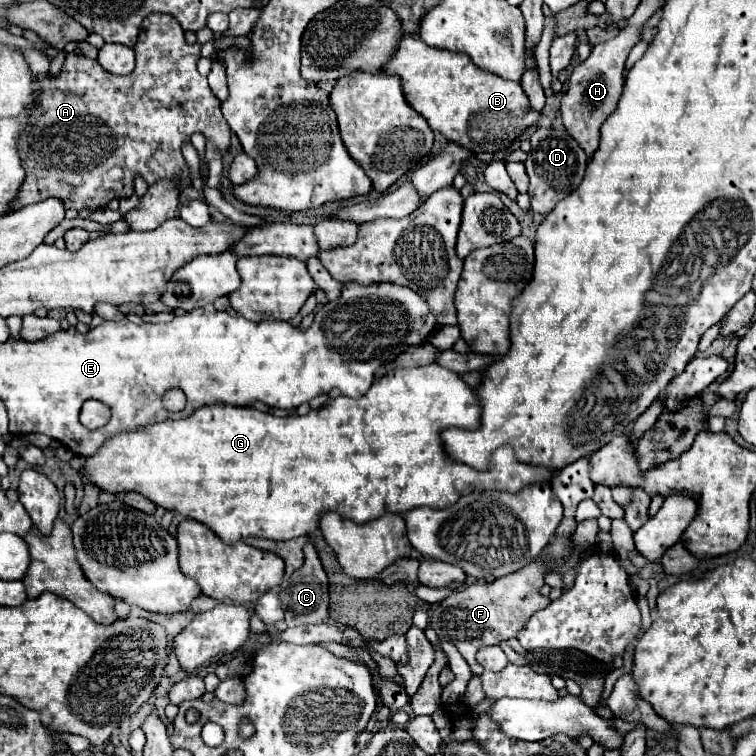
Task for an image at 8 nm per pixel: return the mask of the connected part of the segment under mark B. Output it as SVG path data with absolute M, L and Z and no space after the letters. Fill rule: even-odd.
M405 35L401 39L401 47L397 55L385 65L385 73L393 73L401 77L407 101L413 105L413 109L419 115L427 119L433 131L443 133L449 141L469 149L471 153L479 153L479 151L497 153L501 149L507 149L521 137L525 129L537 125L541 119L541 113L529 107L529 97L525 95L519 83L505 81L493 73L485 73L477 65L473 65L473 61L465 53L449 53L445 49L429 47L419 37Z

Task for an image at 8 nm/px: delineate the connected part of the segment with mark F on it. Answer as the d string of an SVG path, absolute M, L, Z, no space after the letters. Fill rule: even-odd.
M553 537L547 543L545 551L541 551L541 555L533 563L529 563L529 567L523 567L513 575L499 577L493 583L471 583L467 589L457 591L451 597L437 603L429 617L431 627L435 629L439 639L455 645L457 651L465 657L465 661L473 665L473 657L481 647L499 645L515 637L535 611L551 603L547 597L539 593L539 589L543 587L545 575L551 573L561 559L569 557L569 553L571 553L571 539Z

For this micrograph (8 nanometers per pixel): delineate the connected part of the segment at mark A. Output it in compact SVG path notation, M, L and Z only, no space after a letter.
M151 13L141 25L135 55L135 69L121 77L105 71L95 59L67 53L63 69L57 77L45 77L35 83L35 107L31 111L31 123L19 141L19 153L27 177L17 199L13 201L13 209L21 209L23 205L31 205L47 197L63 199L67 209L101 209L111 199L131 197L135 177L143 177L147 185L171 179L177 181L181 189L187 189L191 187L191 173L183 159L181 147L191 139L193 133L201 133L217 147L221 155L229 151L231 129L223 119L219 103L215 103L207 77L197 71L201 43L185 43L183 29L173 17Z

